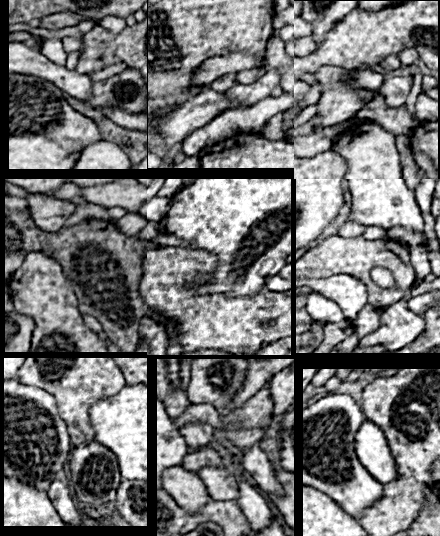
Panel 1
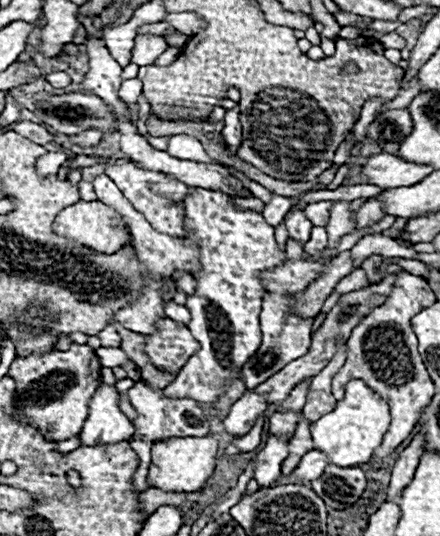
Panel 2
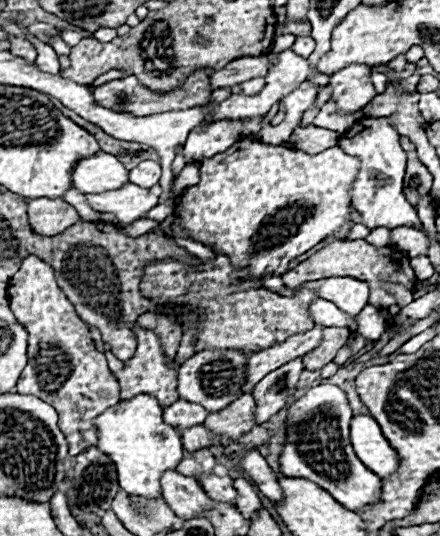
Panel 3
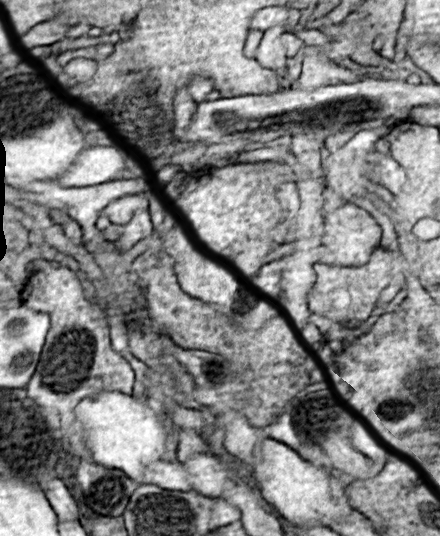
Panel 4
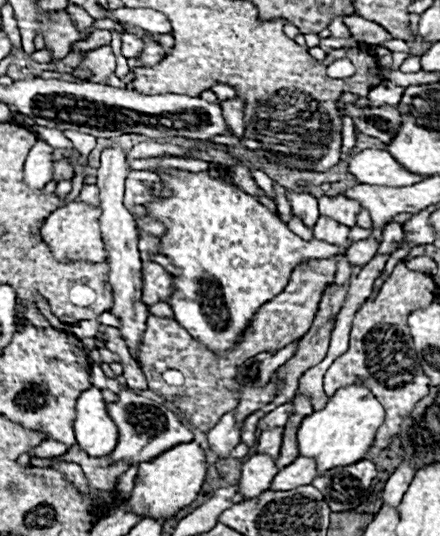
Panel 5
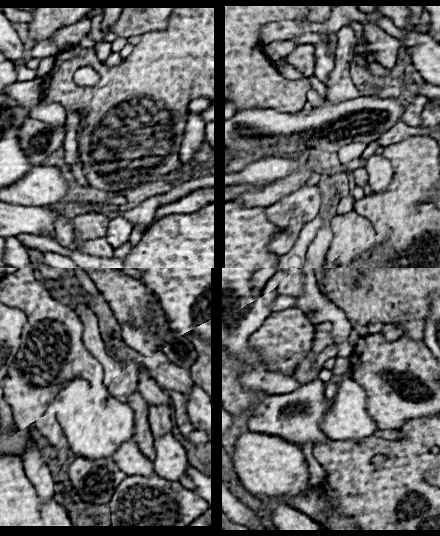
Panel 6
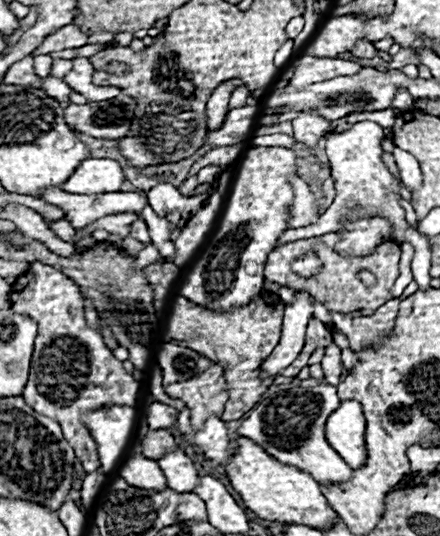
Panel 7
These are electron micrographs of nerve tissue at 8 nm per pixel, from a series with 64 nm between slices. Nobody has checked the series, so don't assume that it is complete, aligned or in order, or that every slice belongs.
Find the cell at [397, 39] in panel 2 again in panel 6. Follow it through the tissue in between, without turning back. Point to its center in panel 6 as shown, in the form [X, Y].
[45, 49]

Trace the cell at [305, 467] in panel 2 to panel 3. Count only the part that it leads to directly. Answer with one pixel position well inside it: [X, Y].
[185, 495]

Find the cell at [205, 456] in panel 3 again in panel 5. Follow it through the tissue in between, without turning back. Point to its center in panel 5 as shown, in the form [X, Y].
[270, 441]

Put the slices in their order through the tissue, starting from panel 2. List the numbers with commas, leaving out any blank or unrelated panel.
2, 6, 5, 4, 7, 1, 3

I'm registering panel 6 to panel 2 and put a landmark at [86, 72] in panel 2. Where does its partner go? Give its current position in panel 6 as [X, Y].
[350, 82]

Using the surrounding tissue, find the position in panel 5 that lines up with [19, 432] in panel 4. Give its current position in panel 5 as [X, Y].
[434, 426]

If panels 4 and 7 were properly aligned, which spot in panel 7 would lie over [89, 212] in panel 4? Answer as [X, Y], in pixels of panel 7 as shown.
[85, 219]

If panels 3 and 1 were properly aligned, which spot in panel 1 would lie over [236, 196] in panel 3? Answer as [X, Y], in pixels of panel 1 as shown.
[233, 193]

